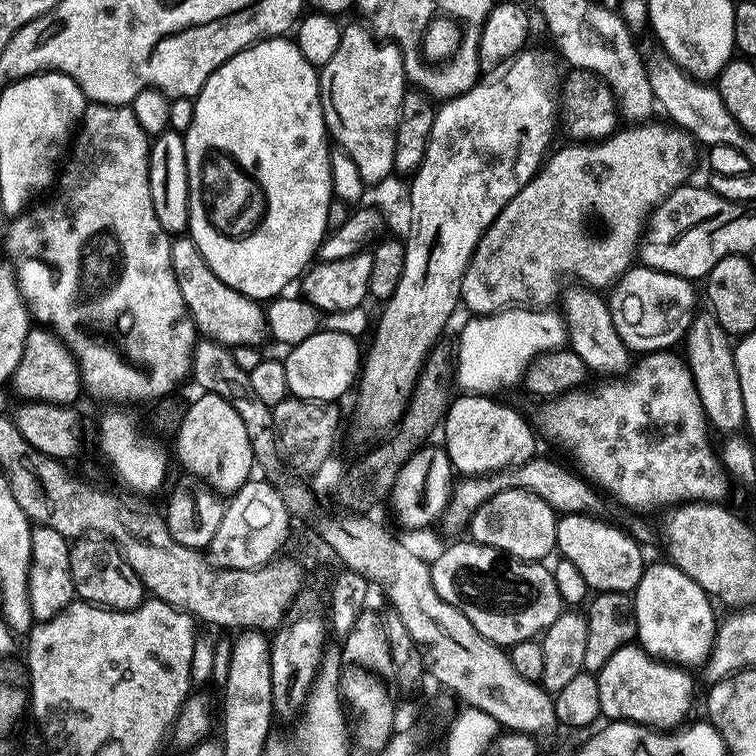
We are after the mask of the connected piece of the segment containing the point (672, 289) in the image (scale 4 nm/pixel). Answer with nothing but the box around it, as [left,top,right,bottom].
[606,266,697,354]

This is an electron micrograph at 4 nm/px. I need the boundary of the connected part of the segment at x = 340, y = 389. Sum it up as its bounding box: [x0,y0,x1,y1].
[283,330,362,401]

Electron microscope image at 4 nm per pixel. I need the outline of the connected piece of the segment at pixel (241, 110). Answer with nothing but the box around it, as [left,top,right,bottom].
[183,38,334,301]

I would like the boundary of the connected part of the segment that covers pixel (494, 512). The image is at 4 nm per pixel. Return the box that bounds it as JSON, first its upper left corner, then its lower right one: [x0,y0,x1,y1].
[470,488,558,561]

